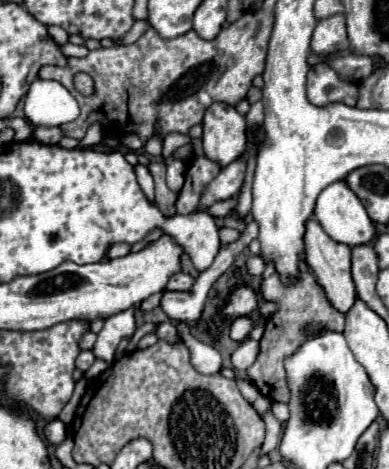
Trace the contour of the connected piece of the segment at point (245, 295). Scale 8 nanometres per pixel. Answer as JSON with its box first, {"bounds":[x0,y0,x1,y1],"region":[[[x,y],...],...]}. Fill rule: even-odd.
{"bounds":[222,288,260,318],"region":[[[236,288],[230,298],[228,298],[228,304],[222,308],[222,316],[224,318],[238,318],[238,316],[248,316],[252,314],[256,308],[258,308],[258,302],[260,302],[260,296],[258,292],[254,292],[252,288]]]}

